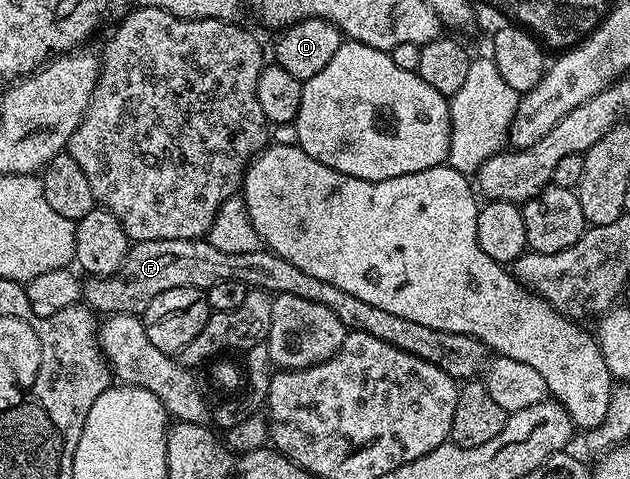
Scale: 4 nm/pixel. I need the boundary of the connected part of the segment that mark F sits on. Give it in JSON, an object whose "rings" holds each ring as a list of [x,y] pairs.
{"rings":[[[205,237],[175,241],[136,241],[130,246],[120,269],[113,275],[86,278],[81,284],[81,293],[84,302],[102,316],[140,316],[147,305],[151,305],[159,293],[167,293],[167,289],[194,287],[208,292],[209,287],[219,285],[219,281],[239,281],[246,289],[268,291],[274,297],[295,295],[319,301],[321,305],[327,305],[349,331],[371,333],[373,337],[379,337],[379,341],[387,341],[389,345],[395,345],[443,369],[443,373],[458,381],[469,381],[480,376],[487,362],[487,348],[475,337],[463,333],[447,333],[443,329],[431,329],[431,325],[418,325],[415,321],[395,317],[395,313],[387,313],[387,309],[367,305],[367,301],[359,301],[359,297],[351,297],[351,293],[343,293],[343,289],[335,289],[335,285],[327,285],[327,281],[319,281],[319,277],[311,273],[303,273],[299,265],[291,265],[291,261],[279,257],[271,250],[223,253],[223,249],[215,249],[215,245],[211,245]]]}

